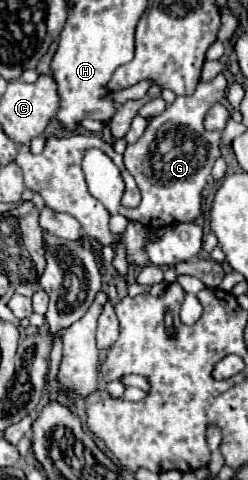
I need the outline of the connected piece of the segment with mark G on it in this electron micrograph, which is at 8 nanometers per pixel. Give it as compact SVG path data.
M223 73L210 83L200 83L190 97L178 97L164 113L152 117L144 135L126 147L124 165L136 179L142 201L138 207L119 209L119 214L148 229L158 229L176 221L192 221L202 213L200 191L206 185L214 159L220 155L220 133L206 131L202 119L225 96L227 87Z

